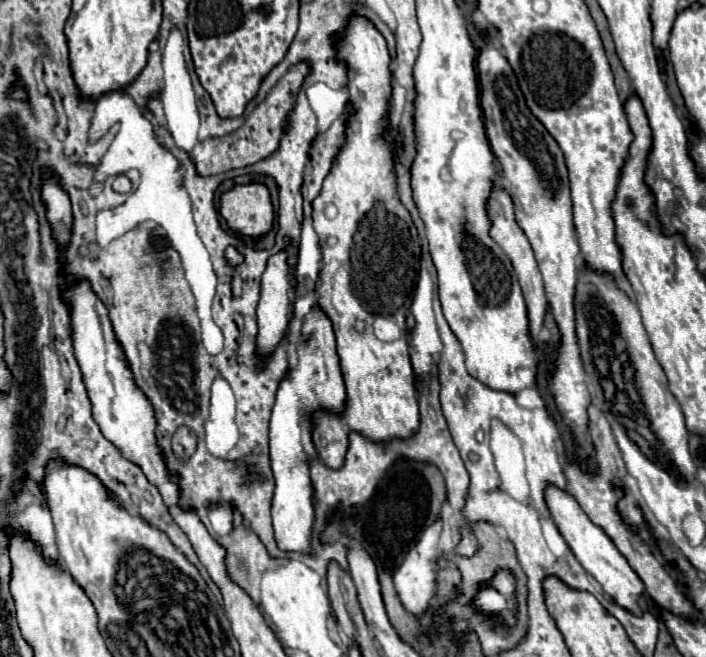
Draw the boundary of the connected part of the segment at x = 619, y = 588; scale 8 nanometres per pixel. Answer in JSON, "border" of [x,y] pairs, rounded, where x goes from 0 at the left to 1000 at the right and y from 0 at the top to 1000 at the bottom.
{"border":[[[772,740],[769,746],[772,752],[772,764],[775,764],[775,773],[780,779],[780,788],[783,795],[789,798],[797,822],[803,825],[806,837],[812,840],[812,846],[817,849],[817,855],[829,865],[831,874],[837,874],[848,892],[854,895],[854,901],[860,907],[865,907],[880,925],[891,928],[894,935],[899,938],[908,938],[911,928],[908,928],[908,919],[905,913],[911,910],[914,904],[914,892],[911,892],[911,883],[902,877],[902,871],[891,861],[888,849],[874,837],[874,831],[868,828],[868,822],[857,813],[857,807],[846,798],[840,798],[831,782],[823,776],[820,764],[803,749],[803,746],[795,746],[789,740]]]}

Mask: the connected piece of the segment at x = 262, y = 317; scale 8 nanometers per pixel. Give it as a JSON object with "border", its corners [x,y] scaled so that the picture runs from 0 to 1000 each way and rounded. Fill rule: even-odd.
{"border":[[[398,381],[381,393],[378,411],[370,426],[370,457],[364,466],[364,490],[367,490],[367,508],[364,508],[364,536],[367,539],[384,539],[395,518],[401,514],[407,496],[409,496],[409,466],[412,466],[412,423],[409,423],[409,405],[407,405],[407,387],[409,381]]]}

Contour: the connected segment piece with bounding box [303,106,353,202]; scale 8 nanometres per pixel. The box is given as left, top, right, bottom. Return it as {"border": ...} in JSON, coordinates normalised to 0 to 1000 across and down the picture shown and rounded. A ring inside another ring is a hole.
{"border":[[[492,161],[486,167],[486,174],[469,189],[469,195],[460,204],[455,204],[438,228],[438,244],[429,259],[429,277],[435,283],[435,298],[432,298],[435,307],[441,307],[446,301],[446,295],[452,295],[458,271],[469,259],[472,240],[480,231],[480,222],[489,216],[489,186],[497,170],[500,167]]]}

